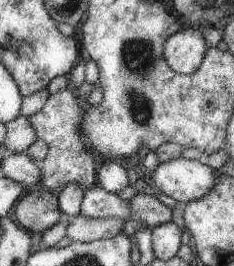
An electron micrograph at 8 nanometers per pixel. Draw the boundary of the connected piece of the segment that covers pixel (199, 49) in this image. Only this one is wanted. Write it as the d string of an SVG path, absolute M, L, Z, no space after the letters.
M192 26L183 28L167 40L163 56L167 64L179 74L194 74L204 62L209 44L201 29Z

